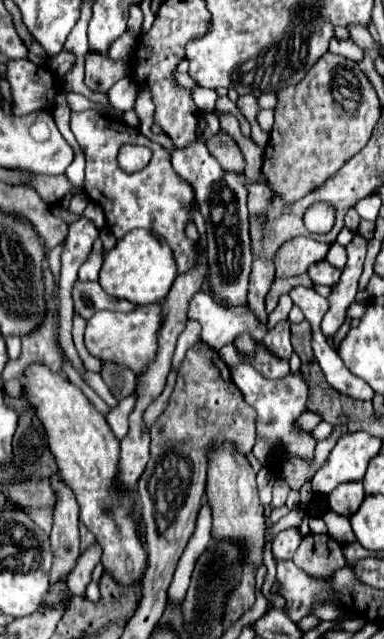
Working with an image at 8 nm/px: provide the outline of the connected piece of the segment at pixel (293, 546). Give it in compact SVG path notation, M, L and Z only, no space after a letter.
M297 528L279 532L279 536L273 540L273 546L271 546L273 558L275 560L291 560L295 550L299 548L299 544L301 544L301 534Z

